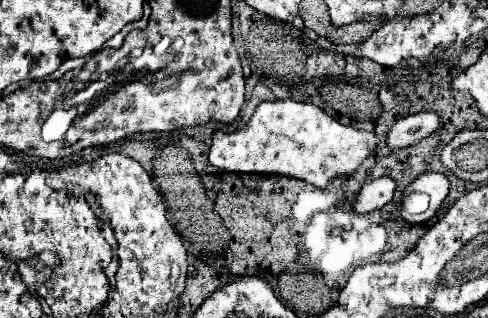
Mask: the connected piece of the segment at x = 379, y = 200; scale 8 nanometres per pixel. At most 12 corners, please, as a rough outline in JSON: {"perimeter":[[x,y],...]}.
{"perimeter":[[395,180],[365,182],[353,200],[357,214],[391,202]]}

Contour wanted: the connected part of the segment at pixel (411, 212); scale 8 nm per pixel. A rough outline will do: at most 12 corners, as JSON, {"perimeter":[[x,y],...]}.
{"perimeter":[[425,172],[403,190],[400,216],[427,222],[449,194],[445,174]]}

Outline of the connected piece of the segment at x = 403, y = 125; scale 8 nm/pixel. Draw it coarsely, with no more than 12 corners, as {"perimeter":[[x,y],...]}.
{"perimeter":[[417,112],[393,122],[389,148],[407,148],[433,134],[435,112]]}

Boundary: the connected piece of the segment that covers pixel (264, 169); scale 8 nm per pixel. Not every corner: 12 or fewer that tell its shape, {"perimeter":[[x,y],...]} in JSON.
{"perimeter":[[261,102],[215,130],[209,164],[317,188],[353,174],[373,132],[315,104]]}

